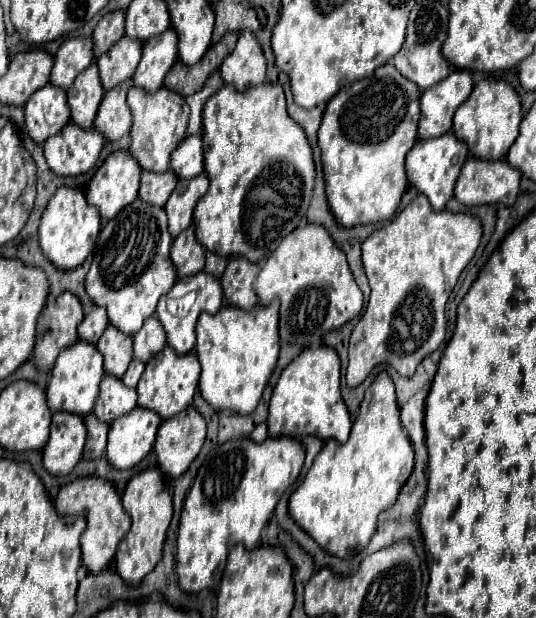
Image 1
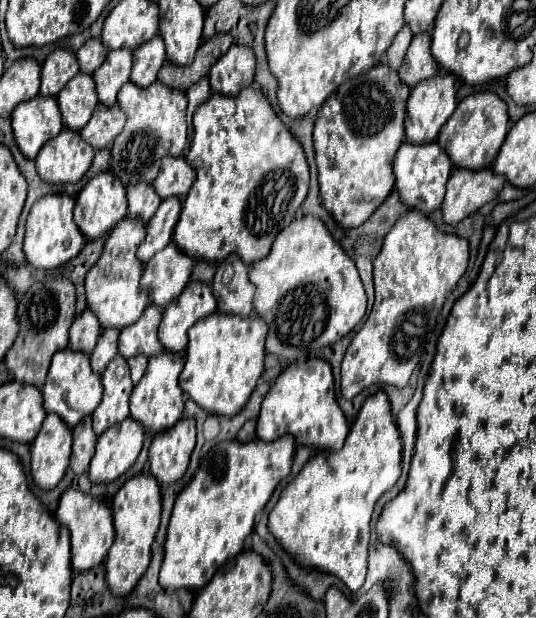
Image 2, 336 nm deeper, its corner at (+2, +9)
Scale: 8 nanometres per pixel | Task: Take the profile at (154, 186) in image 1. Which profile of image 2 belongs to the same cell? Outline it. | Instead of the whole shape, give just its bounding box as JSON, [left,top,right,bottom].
[126,183,162,223]

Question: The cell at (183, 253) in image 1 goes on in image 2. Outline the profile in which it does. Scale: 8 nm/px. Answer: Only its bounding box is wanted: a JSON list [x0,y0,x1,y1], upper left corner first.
[140,243,194,309]

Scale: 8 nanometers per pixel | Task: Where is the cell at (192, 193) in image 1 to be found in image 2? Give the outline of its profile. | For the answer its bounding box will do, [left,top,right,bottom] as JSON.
[138,197,182,263]

